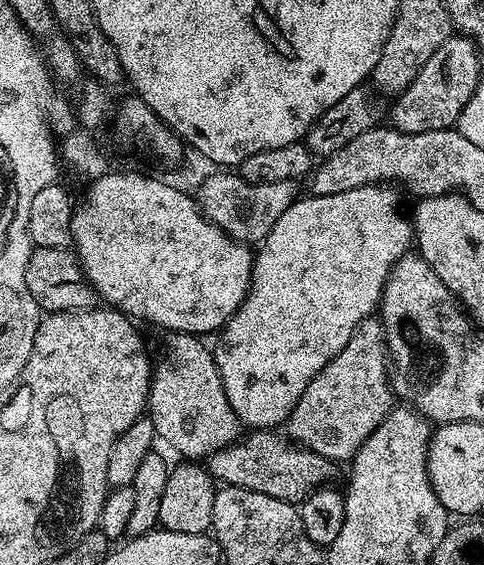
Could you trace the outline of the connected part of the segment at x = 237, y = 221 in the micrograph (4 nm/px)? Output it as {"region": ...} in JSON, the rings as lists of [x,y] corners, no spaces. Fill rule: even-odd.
{"region":[[[225,169],[218,172],[218,175],[207,176],[201,183],[201,210],[216,227],[223,229],[236,243],[260,244],[261,240],[267,237],[267,233],[271,233],[275,221],[283,217],[285,210],[299,195],[296,186],[287,181],[249,183],[242,179],[240,174],[230,173]]]}

